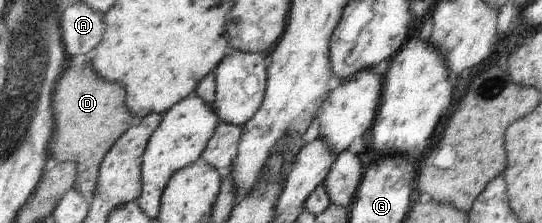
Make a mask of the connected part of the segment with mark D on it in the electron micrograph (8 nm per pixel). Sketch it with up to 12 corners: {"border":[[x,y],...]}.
{"border":[[90,60],[53,94],[50,156],[78,165],[90,204],[99,168],[138,123],[124,86]]}

